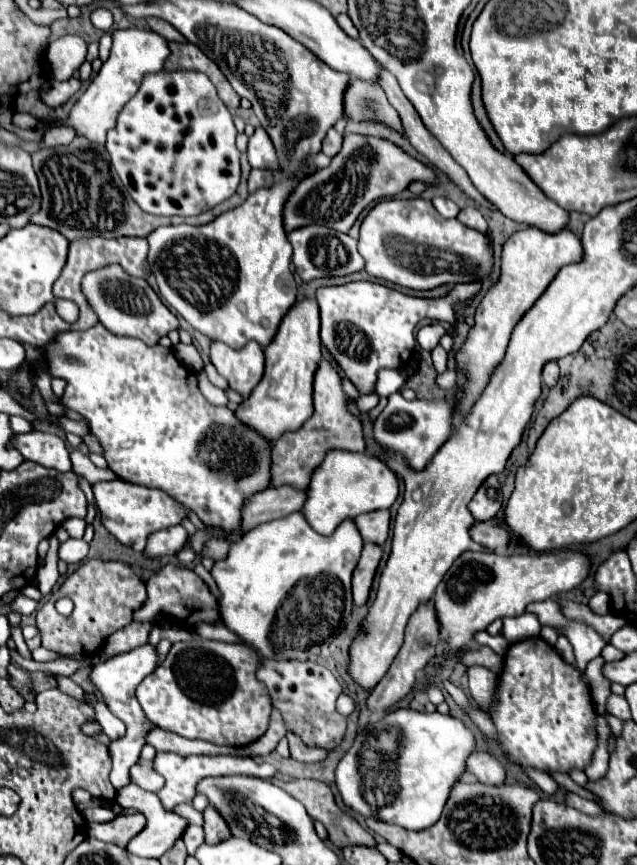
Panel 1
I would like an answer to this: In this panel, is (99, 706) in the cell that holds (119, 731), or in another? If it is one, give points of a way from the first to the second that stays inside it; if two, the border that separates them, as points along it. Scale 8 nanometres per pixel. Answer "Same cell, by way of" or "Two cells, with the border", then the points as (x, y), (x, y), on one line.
Same cell, by way of (108, 721)

